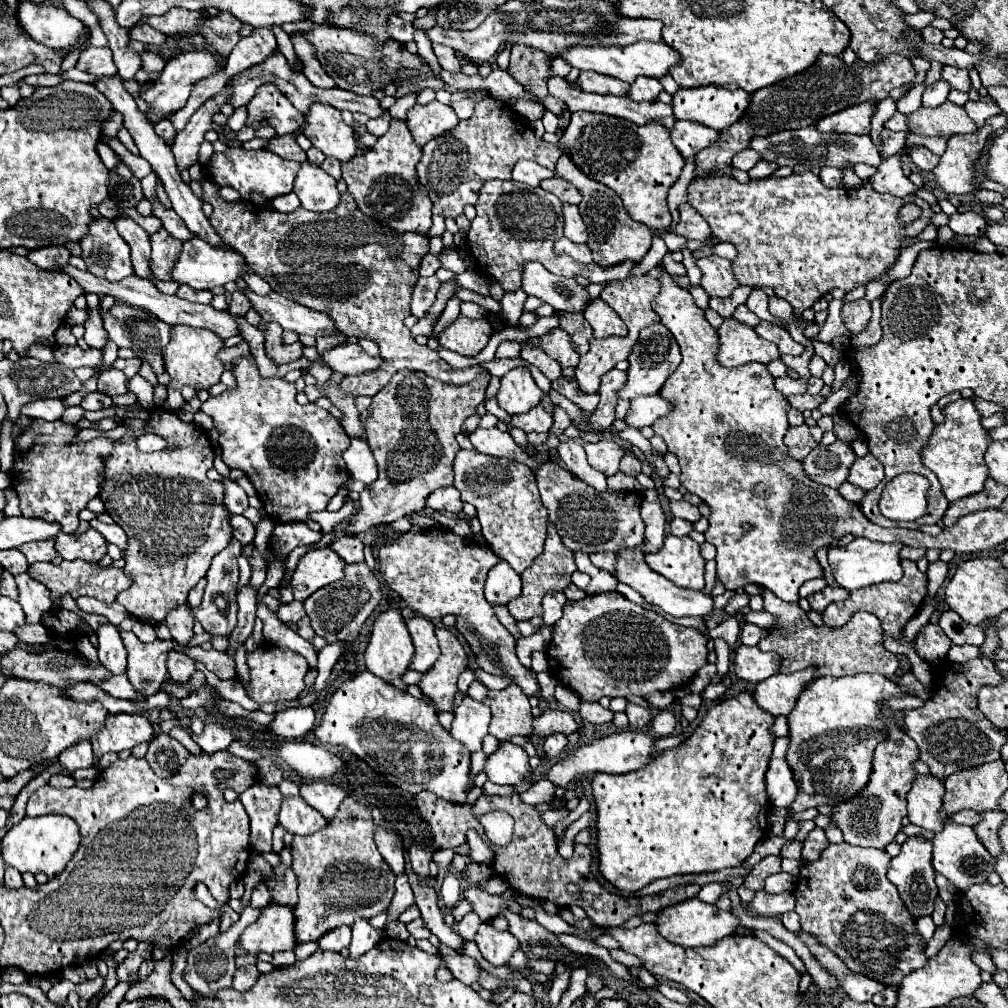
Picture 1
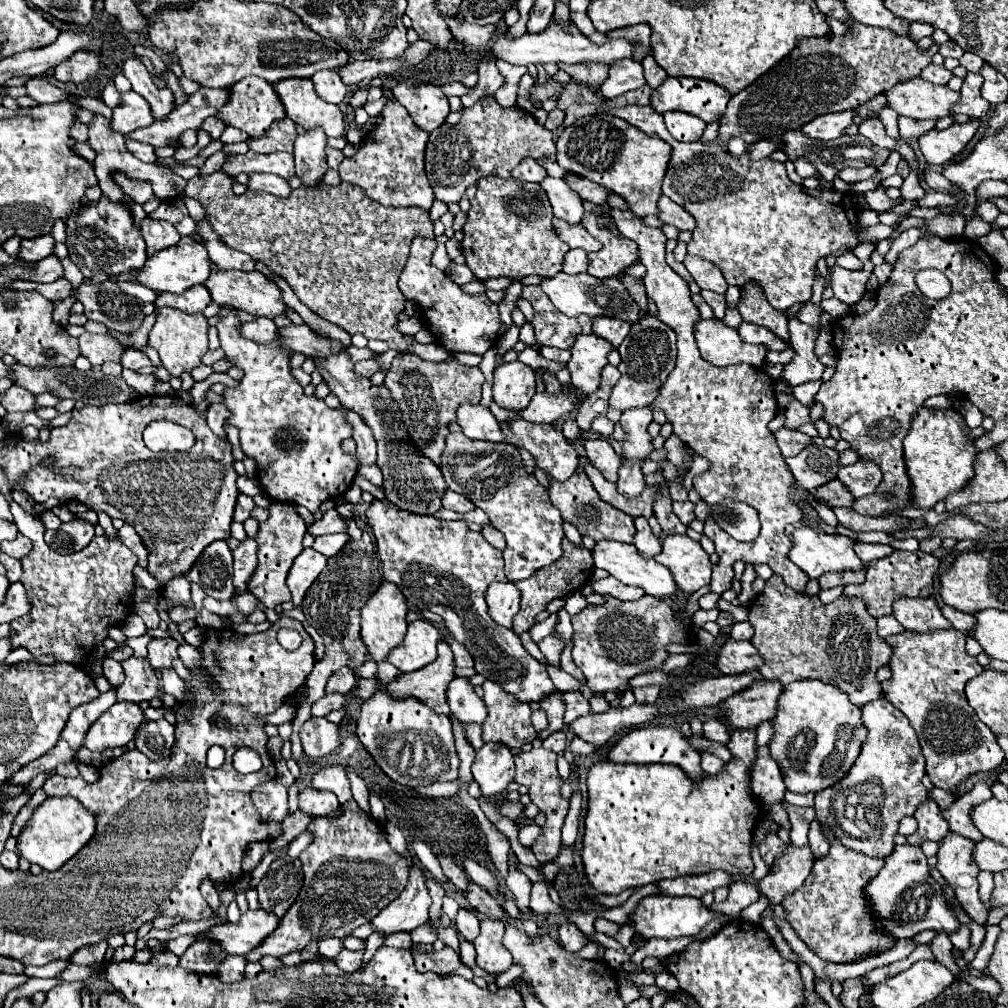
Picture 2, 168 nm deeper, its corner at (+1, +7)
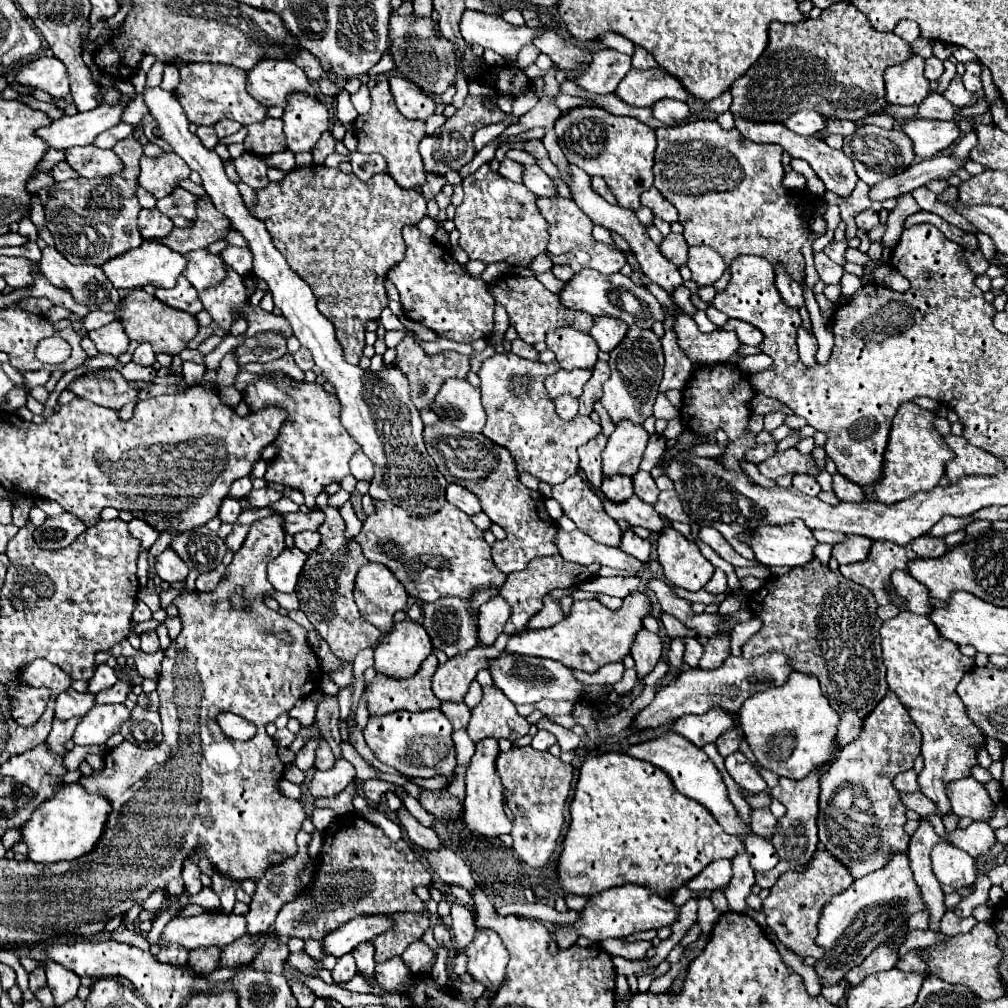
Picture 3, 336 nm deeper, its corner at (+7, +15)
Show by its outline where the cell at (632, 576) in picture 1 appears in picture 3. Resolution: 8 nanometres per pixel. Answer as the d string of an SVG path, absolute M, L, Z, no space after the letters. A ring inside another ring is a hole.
M560 529L556 537L556 547L566 561L580 563L580 565L598 563L598 565L608 565L612 569L620 569L620 571L632 571L632 573L640 573L646 569L646 563L636 561L636 557L624 555L620 547L600 545L592 541L592 537L588 537L580 529L572 533L566 533Z

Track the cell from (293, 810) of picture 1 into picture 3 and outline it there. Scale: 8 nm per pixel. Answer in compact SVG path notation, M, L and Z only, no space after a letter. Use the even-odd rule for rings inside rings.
M338 759L334 769L324 771L324 773L322 771L314 773L312 781L308 783L308 791L312 797L334 797L354 777L356 777L356 769L346 759Z

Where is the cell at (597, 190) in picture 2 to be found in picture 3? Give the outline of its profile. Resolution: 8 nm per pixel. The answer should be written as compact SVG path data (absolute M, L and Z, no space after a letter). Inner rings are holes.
M592 177L592 189L594 189L598 195L602 195L606 201L616 203L616 197L612 195L612 191L608 189L608 185L604 183L604 179L602 179L602 177Z

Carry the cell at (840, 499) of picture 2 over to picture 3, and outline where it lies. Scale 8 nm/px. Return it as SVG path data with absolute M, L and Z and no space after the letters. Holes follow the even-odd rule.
M794 475L794 479L792 479L792 485L796 487L796 489L800 489L802 493L806 493L806 495L818 495L822 489L820 489L820 485L818 485L818 481L814 479L814 477L810 477L810 475Z

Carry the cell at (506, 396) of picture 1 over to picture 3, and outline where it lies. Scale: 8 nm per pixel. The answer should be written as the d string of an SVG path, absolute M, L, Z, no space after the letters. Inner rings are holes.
M496 353L486 359L478 371L482 405L488 415L482 433L490 441L510 449L512 457L516 459L518 473L528 471L550 485L562 483L578 473L576 449L602 431L602 427L590 417L578 415L572 421L562 421L556 415L554 403L548 399L548 391L544 389L544 379L558 369L560 365L556 365L556 361L540 363L522 359L514 353Z

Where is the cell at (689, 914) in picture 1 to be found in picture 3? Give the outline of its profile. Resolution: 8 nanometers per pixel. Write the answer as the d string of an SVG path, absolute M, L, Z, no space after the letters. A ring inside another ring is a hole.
M626 883L620 887L612 887L608 891L602 891L594 895L584 911L580 913L580 919L572 925L562 925L556 931L556 943L558 947L566 949L576 943L578 937L588 937L592 941L602 941L606 937L626 937L638 931L648 929L660 929L660 927L672 927L680 915L680 907L676 907L670 899L664 899L656 895L648 887L640 887L634 883Z

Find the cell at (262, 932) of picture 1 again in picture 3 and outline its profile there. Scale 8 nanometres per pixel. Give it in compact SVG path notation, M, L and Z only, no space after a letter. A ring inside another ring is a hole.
M198 915L198 917L174 917L162 931L162 937L170 943L178 943L186 949L198 947L224 947L246 933L244 915Z

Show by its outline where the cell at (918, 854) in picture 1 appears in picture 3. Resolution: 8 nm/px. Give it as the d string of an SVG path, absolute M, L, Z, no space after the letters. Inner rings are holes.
M894 853L884 869L856 879L844 893L832 897L822 909L816 937L816 943L826 949L826 955L816 961L822 985L832 985L844 979L852 965L860 965L872 949L876 949L876 945L894 935L908 921L908 917L918 911L926 909L924 901L920 901L920 889L916 889L906 853Z

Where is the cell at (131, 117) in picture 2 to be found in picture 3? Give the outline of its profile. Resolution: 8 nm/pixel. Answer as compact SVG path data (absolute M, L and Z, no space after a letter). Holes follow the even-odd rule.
M100 73L100 85L106 89L106 93L104 93L102 103L94 111L76 113L76 115L68 115L68 117L62 117L58 121L52 121L48 127L38 129L36 135L42 137L54 149L70 149L74 145L90 145L102 131L106 131L106 129L122 123L122 115L124 115L128 103L122 101L122 91L116 87L116 79L108 77L106 73Z

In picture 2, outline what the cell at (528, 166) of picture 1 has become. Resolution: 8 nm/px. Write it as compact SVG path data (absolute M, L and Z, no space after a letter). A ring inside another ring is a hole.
M524 159L518 167L514 167L512 177L514 177L514 179L520 179L520 181L540 183L540 181L546 177L546 171L544 171L544 167L540 167L534 159Z

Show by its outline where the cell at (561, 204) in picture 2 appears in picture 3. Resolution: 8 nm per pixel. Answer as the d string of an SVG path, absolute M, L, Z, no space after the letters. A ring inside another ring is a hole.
M528 165L524 169L524 181L522 181L532 193L540 197L556 197L556 185L552 177L548 177L538 165Z

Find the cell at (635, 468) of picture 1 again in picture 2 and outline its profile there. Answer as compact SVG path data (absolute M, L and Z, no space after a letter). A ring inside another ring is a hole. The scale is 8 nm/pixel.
M622 461L618 475L620 477L616 481L616 489L624 497L638 497L642 493L642 489L646 487L640 465L630 465L630 461Z

